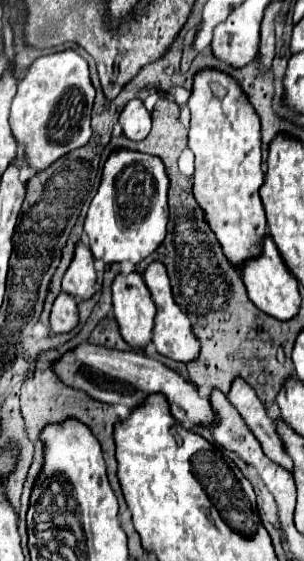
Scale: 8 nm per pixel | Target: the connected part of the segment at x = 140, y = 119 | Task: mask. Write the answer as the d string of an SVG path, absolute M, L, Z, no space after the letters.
M132 99L120 113L122 135L132 141L142 141L150 133L150 113L140 99Z

